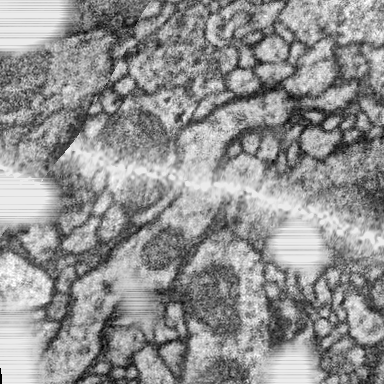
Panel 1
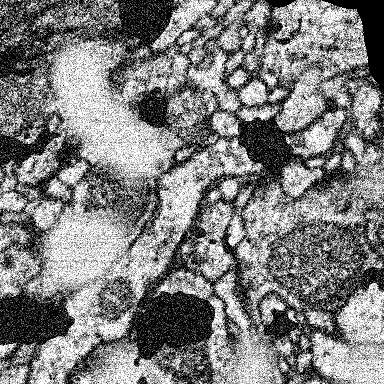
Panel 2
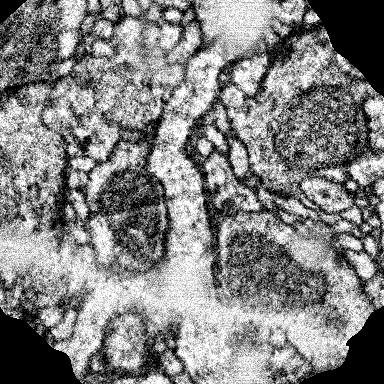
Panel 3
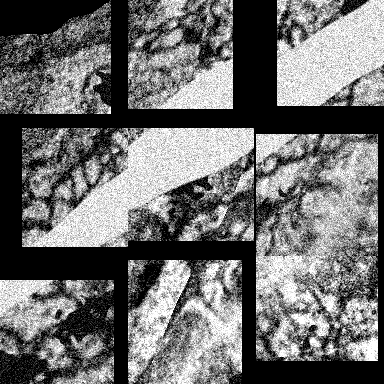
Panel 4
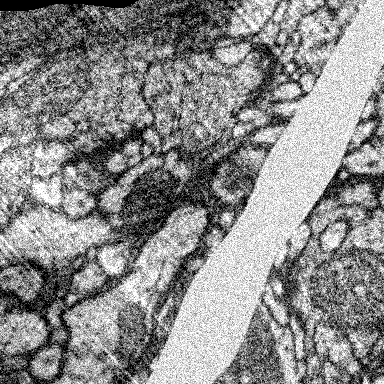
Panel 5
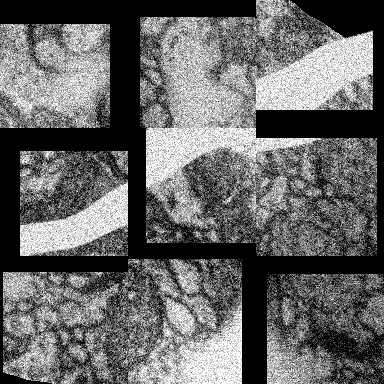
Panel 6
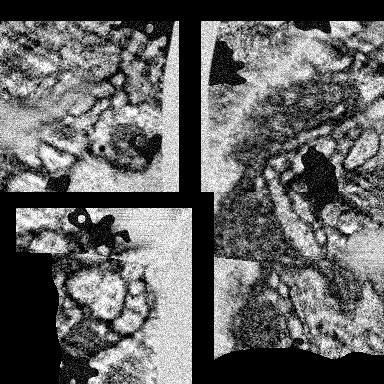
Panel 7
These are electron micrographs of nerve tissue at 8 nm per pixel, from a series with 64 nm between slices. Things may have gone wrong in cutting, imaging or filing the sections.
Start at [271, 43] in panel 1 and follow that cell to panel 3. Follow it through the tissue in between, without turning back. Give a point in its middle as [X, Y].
[171, 34]

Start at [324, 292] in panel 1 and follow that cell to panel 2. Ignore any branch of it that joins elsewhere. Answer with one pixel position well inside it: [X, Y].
[284, 346]

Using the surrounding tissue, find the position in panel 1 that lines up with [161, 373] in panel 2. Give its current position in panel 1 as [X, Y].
[199, 332]

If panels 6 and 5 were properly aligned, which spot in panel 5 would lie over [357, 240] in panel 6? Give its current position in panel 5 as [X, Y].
[180, 68]

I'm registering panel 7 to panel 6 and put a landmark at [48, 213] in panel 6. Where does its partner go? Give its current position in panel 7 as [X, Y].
[328, 275]

